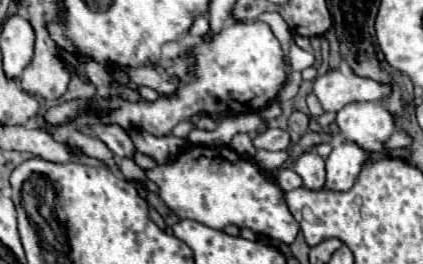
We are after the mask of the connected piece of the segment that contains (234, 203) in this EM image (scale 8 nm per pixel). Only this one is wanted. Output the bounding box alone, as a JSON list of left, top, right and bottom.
[144,146,300,244]

